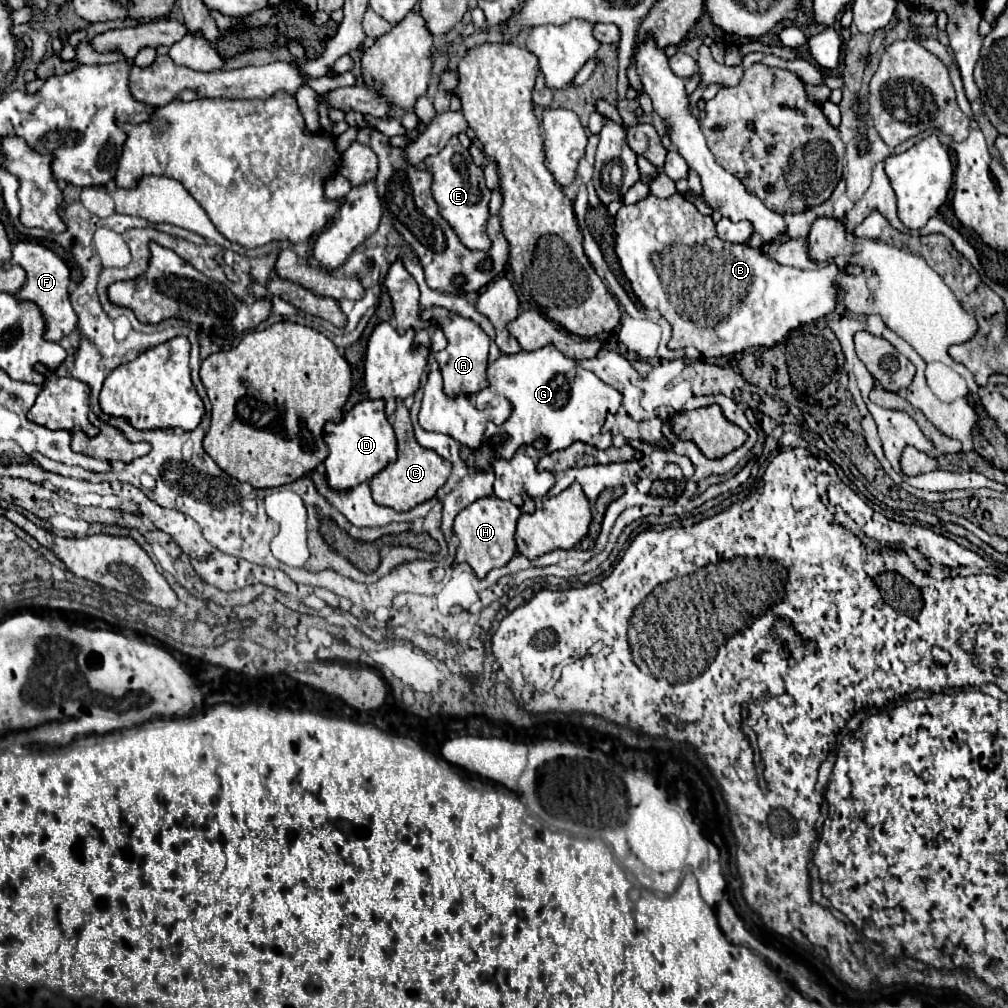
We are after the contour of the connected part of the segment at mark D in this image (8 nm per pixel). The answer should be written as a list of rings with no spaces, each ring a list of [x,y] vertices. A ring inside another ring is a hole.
[[[364,400],[356,404],[338,424],[326,424],[324,442],[330,450],[324,460],[326,484],[332,490],[352,490],[360,482],[374,478],[396,458],[394,430],[384,414],[384,400]]]

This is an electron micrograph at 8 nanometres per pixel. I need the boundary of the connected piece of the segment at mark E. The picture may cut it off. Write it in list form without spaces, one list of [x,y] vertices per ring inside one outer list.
[[[452,136],[446,148],[436,156],[428,156],[424,164],[426,164],[426,170],[432,172],[434,176],[432,194],[438,204],[438,212],[454,228],[460,242],[470,250],[488,250],[490,240],[486,236],[486,220],[488,220],[490,190],[484,186],[484,174],[474,164],[468,148],[464,148],[460,140]]]

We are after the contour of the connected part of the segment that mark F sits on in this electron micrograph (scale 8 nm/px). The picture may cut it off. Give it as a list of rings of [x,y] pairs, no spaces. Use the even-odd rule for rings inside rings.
[[[18,242],[12,248],[12,258],[4,264],[4,268],[12,265],[20,264],[26,270],[26,284],[22,286],[22,290],[16,294],[16,298],[22,300],[30,300],[34,304],[38,304],[44,324],[46,324],[46,332],[44,338],[52,340],[52,342],[60,342],[64,336],[72,334],[78,322],[76,312],[70,306],[70,298],[68,298],[68,282],[70,282],[70,270],[64,264],[64,260],[60,260],[52,250],[48,250],[42,244],[36,242]]]

